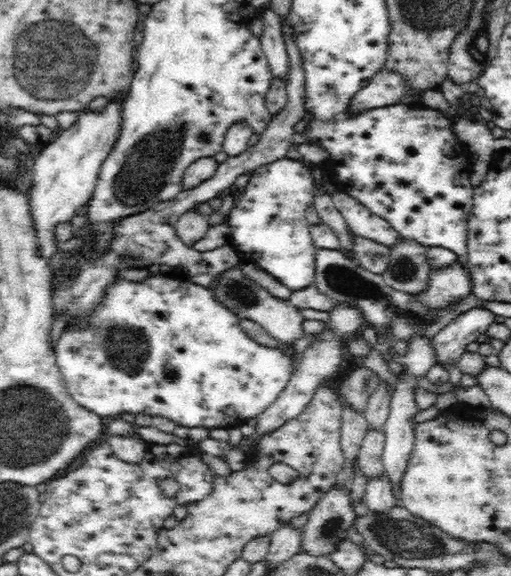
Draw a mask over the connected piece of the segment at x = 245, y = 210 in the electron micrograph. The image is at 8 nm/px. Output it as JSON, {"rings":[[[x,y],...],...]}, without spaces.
{"rings":[[[283,158],[252,170],[244,192],[228,215],[231,246],[242,256],[242,261],[258,265],[283,286],[289,287],[292,293],[315,284],[315,259],[322,254],[313,243],[311,225],[306,218],[307,209],[313,205],[314,197],[319,193],[308,166],[313,164],[307,161],[303,164],[301,159]]]}

